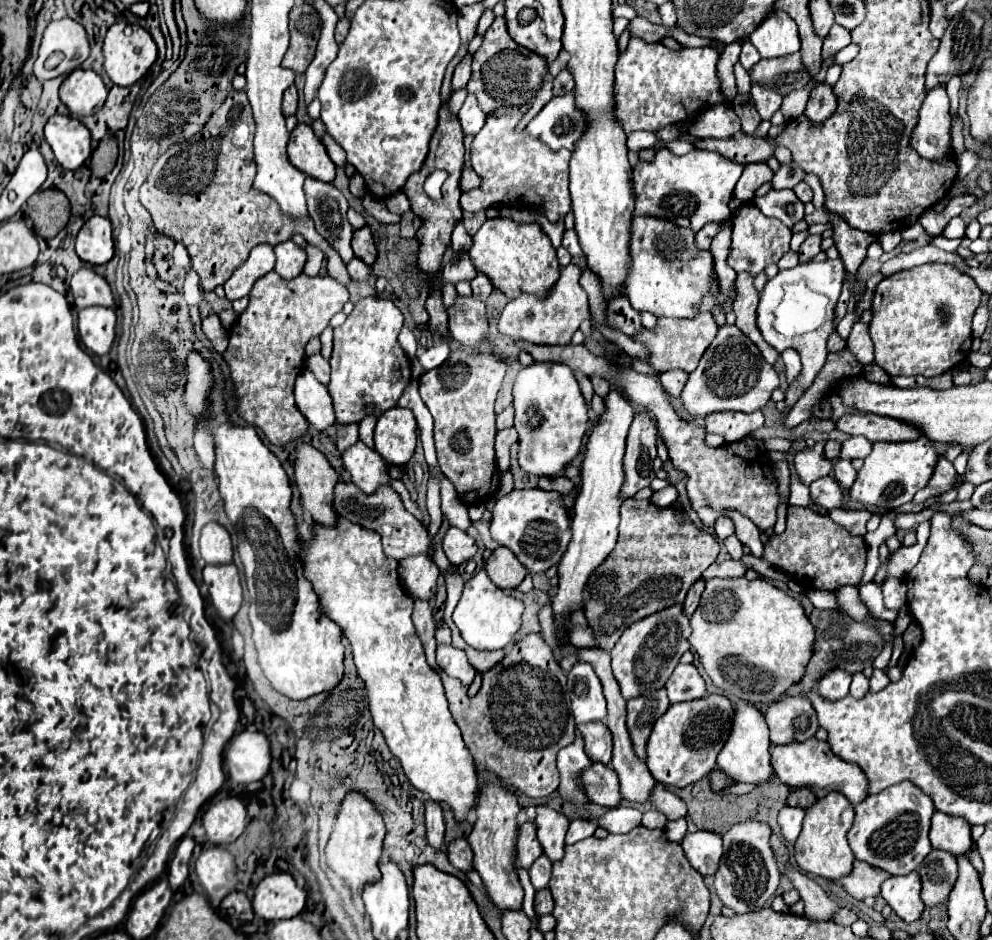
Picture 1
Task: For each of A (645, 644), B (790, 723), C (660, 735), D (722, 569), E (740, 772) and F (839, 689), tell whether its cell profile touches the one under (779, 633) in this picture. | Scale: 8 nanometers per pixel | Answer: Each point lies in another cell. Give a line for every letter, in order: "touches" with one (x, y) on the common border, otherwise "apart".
A: touches (689, 634)
B: touches (777, 699)
C: touches (726, 694)
D: touches (725, 577)
E: touches (743, 701)
F: apart

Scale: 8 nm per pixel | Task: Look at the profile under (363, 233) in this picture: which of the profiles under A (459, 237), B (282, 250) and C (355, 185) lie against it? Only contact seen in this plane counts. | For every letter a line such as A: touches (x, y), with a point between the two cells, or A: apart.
A: apart
B: apart
C: apart

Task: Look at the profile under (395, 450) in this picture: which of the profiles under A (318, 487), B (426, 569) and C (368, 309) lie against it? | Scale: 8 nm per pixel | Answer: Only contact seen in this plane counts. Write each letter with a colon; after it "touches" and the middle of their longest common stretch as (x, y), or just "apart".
A: apart
B: apart
C: touches (387, 409)

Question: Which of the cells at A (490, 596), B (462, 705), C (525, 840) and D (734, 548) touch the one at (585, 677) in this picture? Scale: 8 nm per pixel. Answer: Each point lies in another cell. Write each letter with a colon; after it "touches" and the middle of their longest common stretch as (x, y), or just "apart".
A: apart
B: touches (569, 701)
C: apart
D: apart

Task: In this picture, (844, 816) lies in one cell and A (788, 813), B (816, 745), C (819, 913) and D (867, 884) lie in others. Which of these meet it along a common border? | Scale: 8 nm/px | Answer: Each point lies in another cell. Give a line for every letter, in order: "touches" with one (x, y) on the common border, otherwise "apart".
A: touches (801, 827)
B: touches (840, 793)
C: touches (805, 872)
D: touches (849, 873)

